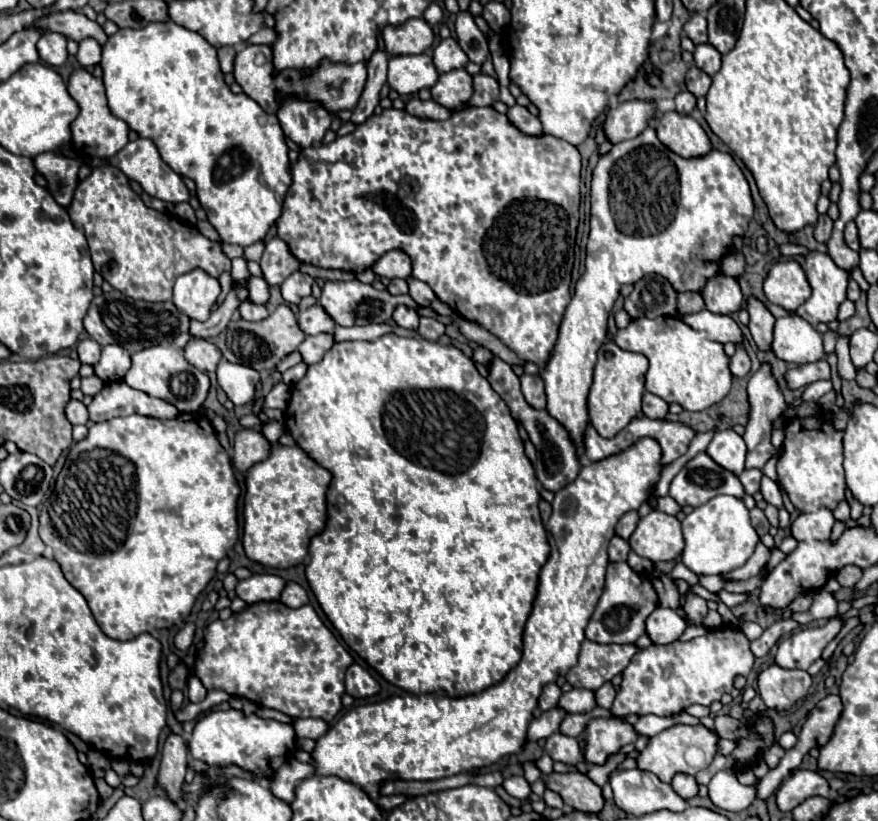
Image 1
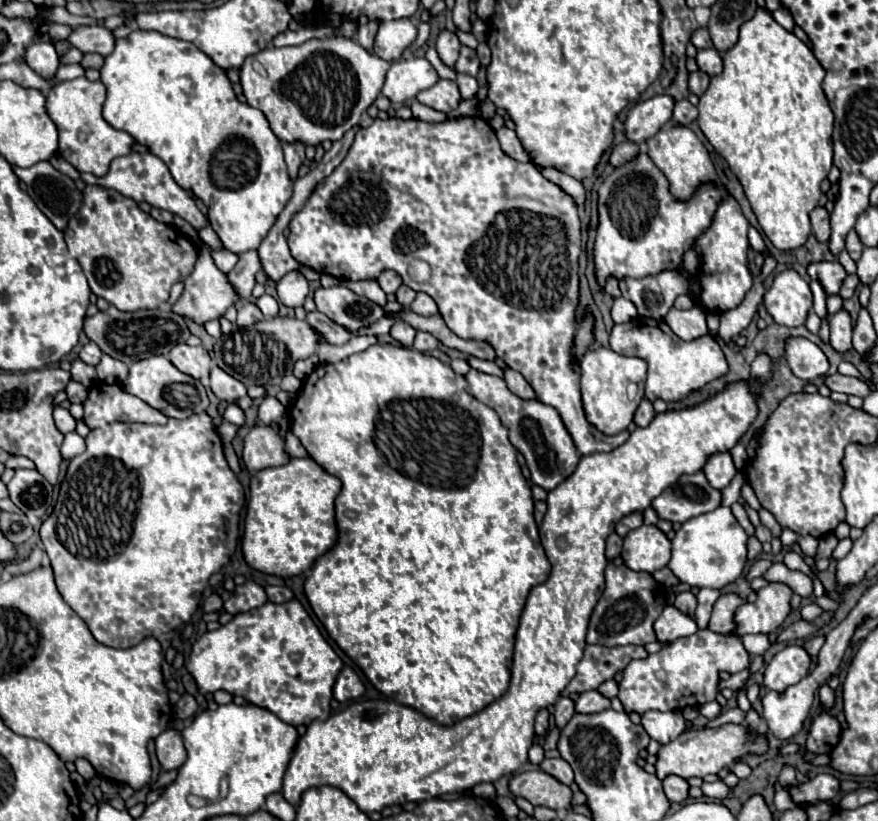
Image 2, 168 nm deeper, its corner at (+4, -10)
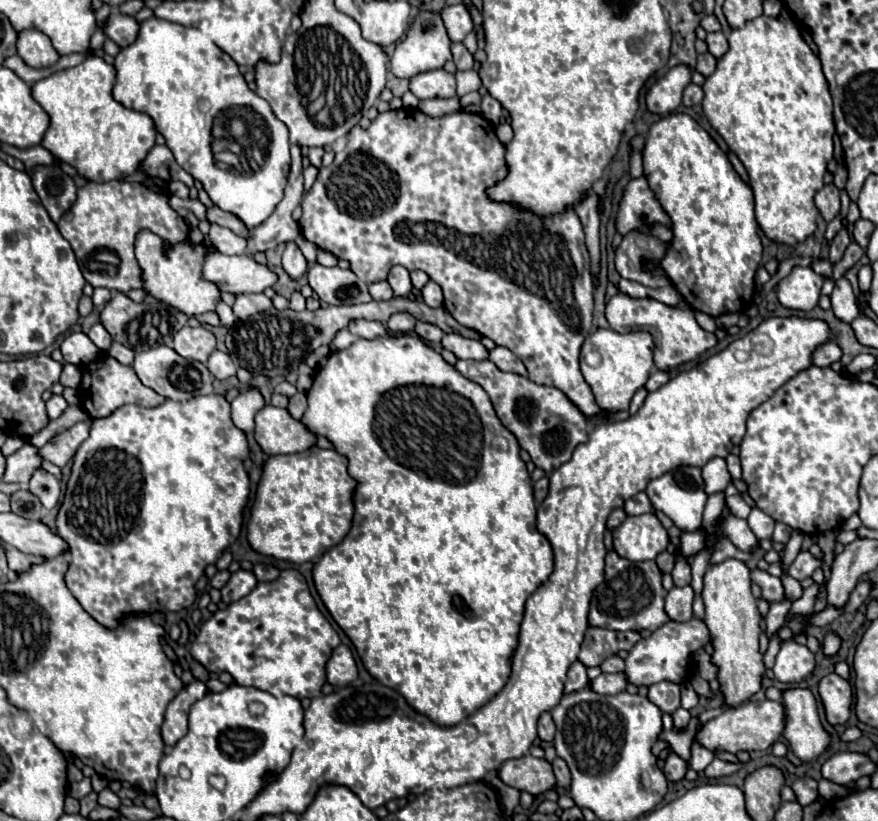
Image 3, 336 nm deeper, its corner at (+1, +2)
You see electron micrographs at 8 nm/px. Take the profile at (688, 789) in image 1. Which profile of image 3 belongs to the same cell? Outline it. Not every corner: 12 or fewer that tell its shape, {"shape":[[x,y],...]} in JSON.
{"shape":[[676,752],[664,764],[664,776],[672,782],[684,778],[688,764]]}

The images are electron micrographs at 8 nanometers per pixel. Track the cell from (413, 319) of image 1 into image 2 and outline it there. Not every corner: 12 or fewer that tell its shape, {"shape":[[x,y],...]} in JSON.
{"shape":[[397,320],[391,336],[407,348],[413,348],[415,328]]}

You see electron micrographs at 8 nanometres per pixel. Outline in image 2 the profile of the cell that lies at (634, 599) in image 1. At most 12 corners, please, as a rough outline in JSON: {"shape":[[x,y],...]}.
{"shape":[[605,568],[587,644],[655,642],[667,606],[649,572]]}

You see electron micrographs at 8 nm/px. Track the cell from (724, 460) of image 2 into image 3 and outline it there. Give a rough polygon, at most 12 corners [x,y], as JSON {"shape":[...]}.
{"shape":[[712,458],[702,468],[704,490],[724,492],[730,484],[724,458]]}

